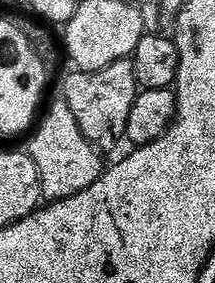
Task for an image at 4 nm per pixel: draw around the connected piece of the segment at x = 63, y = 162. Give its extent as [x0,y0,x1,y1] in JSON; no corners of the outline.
[28,99,104,201]

